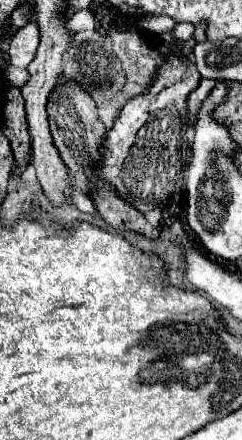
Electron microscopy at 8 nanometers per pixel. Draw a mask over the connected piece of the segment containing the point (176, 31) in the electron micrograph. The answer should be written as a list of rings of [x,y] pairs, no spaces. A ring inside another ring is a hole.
[[[177,23],[171,31],[171,36],[175,40],[187,41],[193,37],[195,26],[191,23]]]

